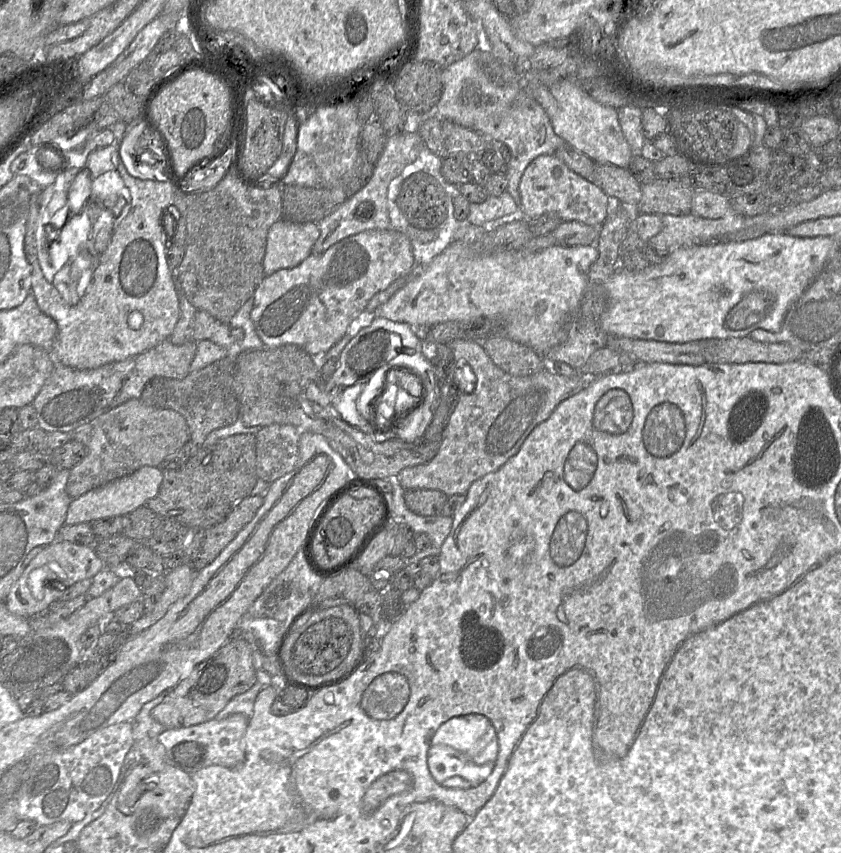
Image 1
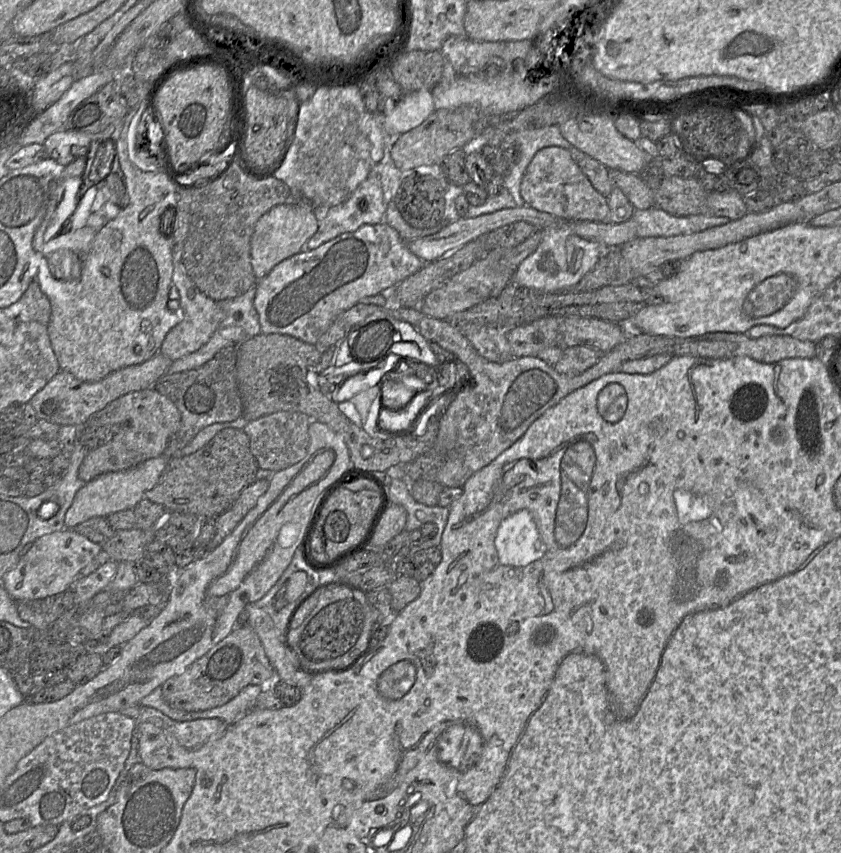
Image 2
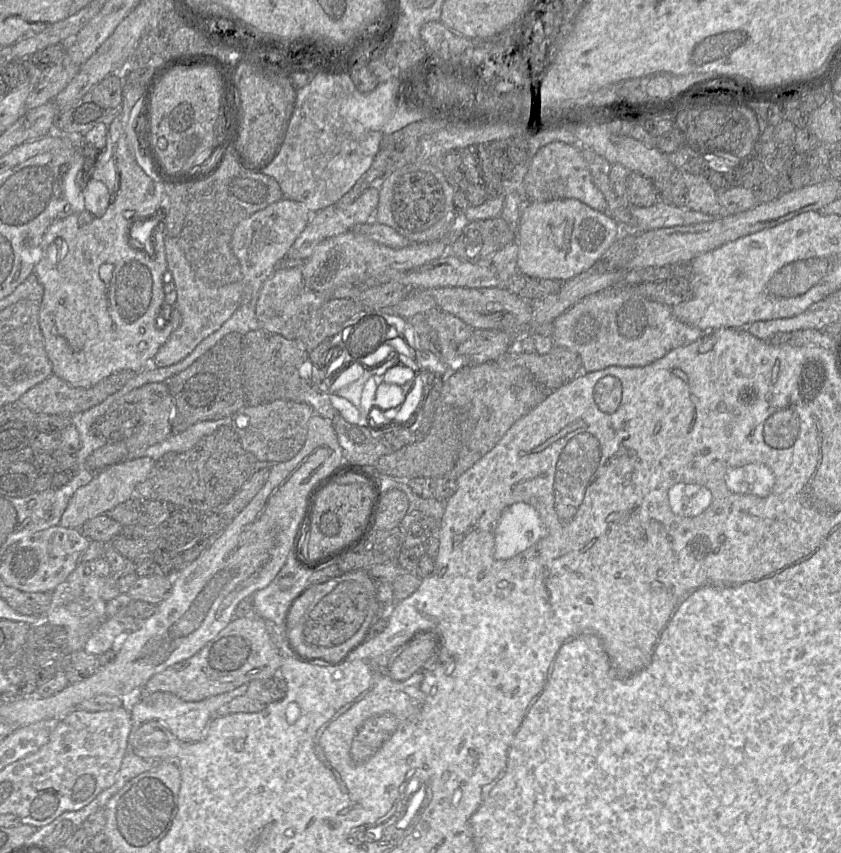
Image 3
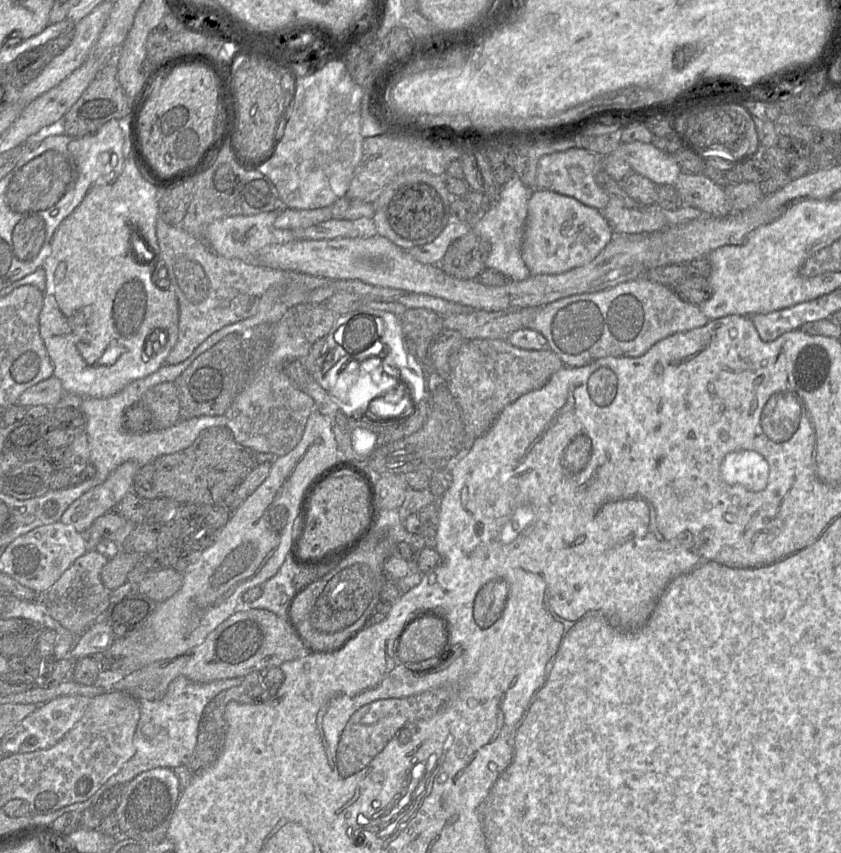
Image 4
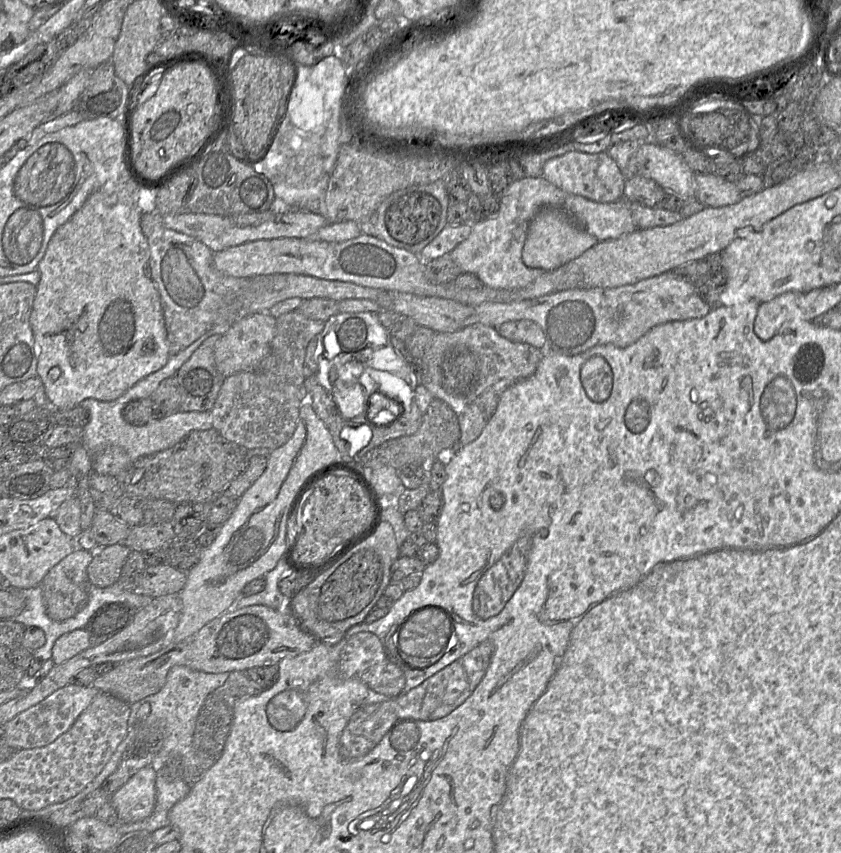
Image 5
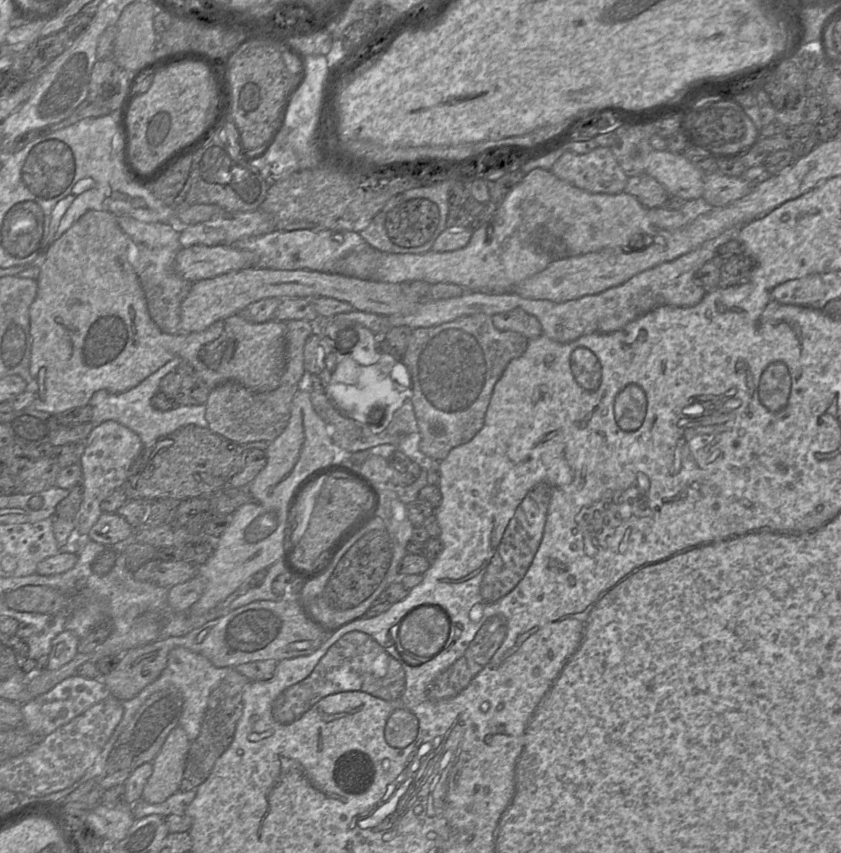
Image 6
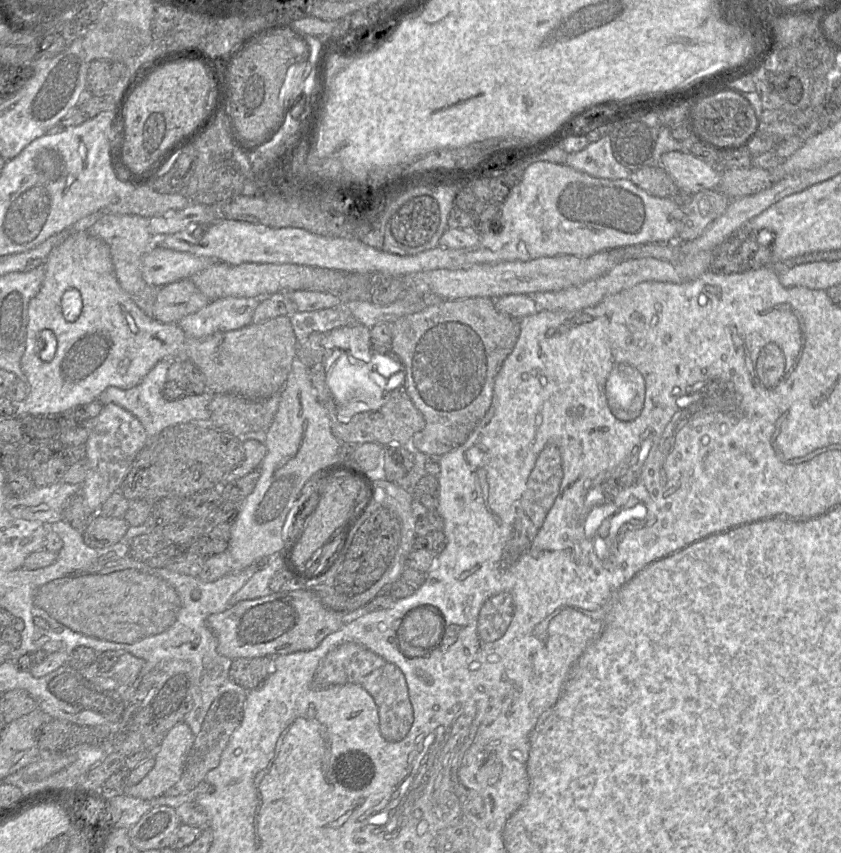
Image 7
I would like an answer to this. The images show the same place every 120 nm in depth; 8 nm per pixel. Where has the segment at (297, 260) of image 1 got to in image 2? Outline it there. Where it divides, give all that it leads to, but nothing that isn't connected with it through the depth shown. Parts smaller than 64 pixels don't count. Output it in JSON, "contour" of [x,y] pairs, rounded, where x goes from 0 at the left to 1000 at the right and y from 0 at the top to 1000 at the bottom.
{"contour":[[[340,237],[312,252],[297,283],[298,311],[306,329],[313,327],[333,307],[358,295],[378,266],[373,242],[369,237]]]}

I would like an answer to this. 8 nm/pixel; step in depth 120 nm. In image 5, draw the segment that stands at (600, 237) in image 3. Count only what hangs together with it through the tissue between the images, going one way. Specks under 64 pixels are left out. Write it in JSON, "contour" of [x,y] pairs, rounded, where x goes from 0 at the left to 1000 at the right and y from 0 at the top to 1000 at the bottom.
{"contour":[[[649,242],[640,246],[629,263],[621,293],[621,306],[629,314],[658,318],[692,299],[712,283],[687,266],[667,244]]]}

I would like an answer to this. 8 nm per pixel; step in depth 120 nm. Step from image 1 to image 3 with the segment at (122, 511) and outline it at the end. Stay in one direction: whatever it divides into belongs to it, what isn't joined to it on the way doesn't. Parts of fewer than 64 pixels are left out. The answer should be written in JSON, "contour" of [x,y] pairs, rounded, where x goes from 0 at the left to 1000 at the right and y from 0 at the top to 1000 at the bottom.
{"contour":[[[170,535],[144,540],[112,556],[109,563],[93,572],[83,585],[71,615],[77,619],[95,620],[103,611],[128,603],[139,592],[161,583],[162,570],[171,564],[183,546],[184,539]]]}

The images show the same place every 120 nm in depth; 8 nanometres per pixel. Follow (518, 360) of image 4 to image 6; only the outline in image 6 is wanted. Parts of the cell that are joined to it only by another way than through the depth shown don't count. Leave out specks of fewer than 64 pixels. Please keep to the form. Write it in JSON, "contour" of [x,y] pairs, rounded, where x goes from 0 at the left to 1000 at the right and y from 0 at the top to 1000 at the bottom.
{"contour":[[[564,368],[558,370],[551,370],[540,376],[532,377],[521,382],[499,383],[491,387],[478,422],[484,426],[489,434],[489,450],[491,457],[489,471],[492,477],[493,487],[498,499],[498,508],[501,510],[498,525],[502,531],[514,537],[515,539],[526,540],[539,525],[558,518],[568,508],[568,505],[574,499],[577,484],[579,482],[590,448],[598,438],[603,428],[610,421],[614,421],[622,416],[622,414],[627,409],[627,406],[628,397],[625,395],[615,389],[592,387],[586,381],[585,370],[581,370],[579,368]]]}

